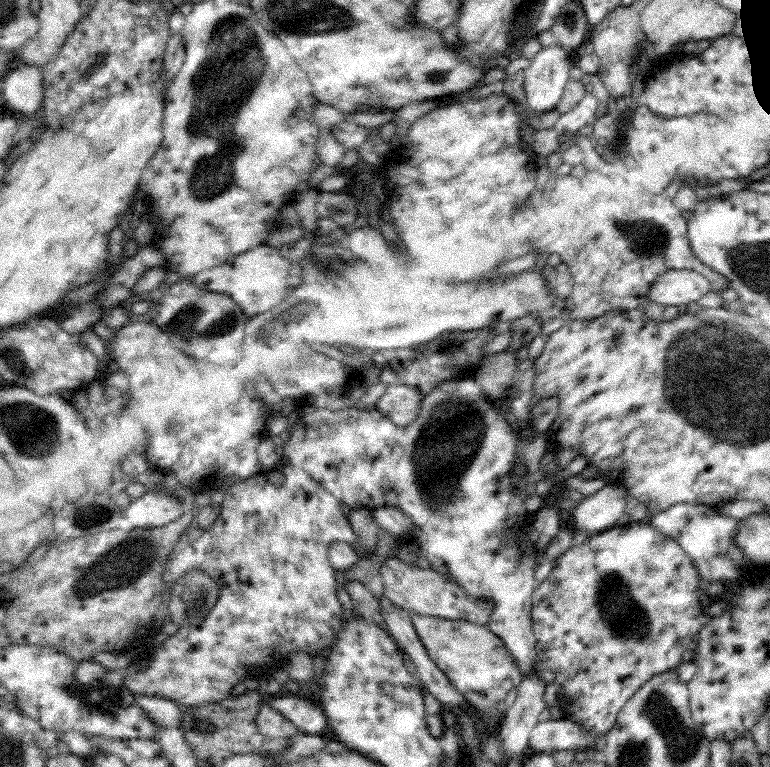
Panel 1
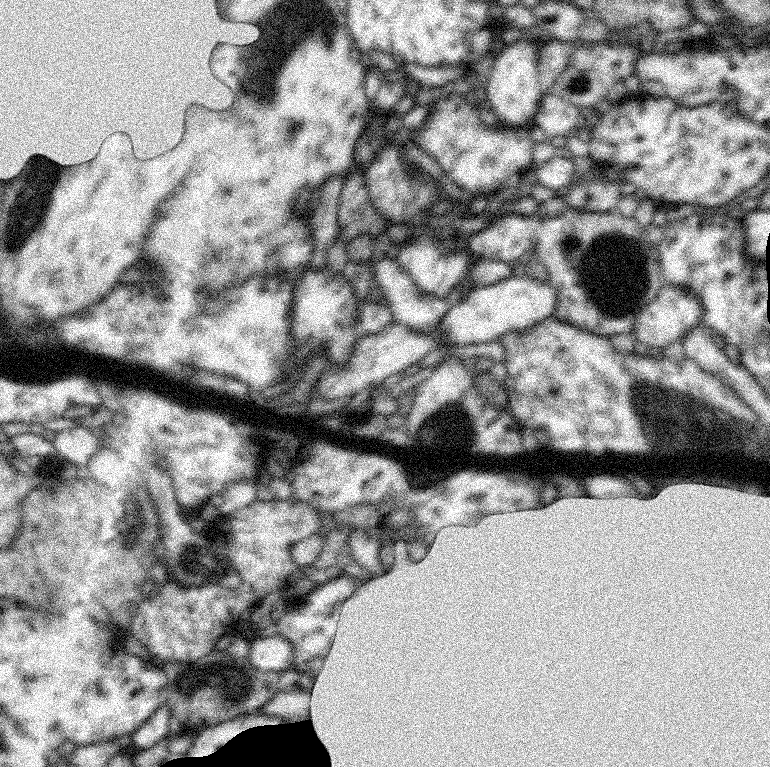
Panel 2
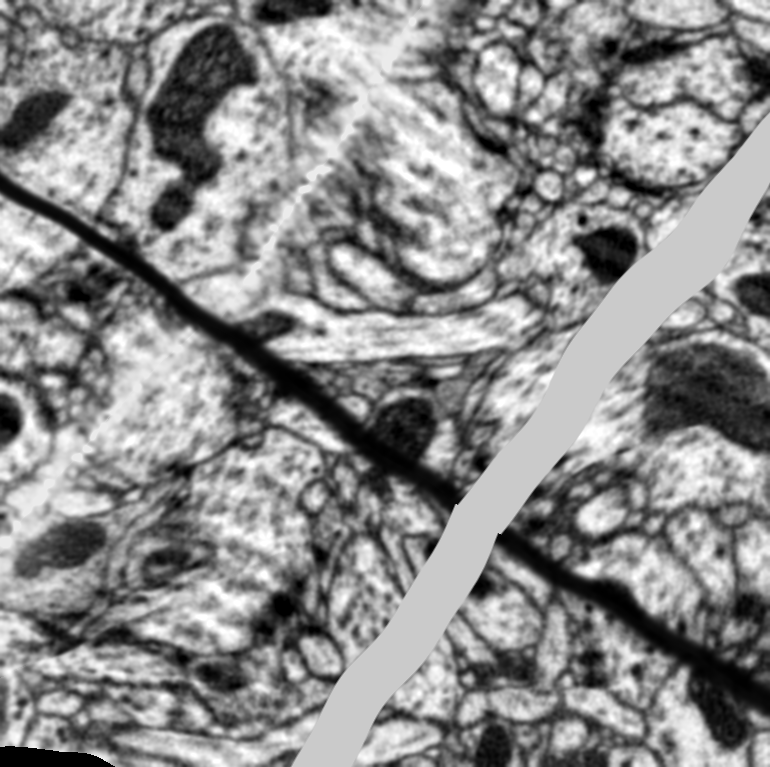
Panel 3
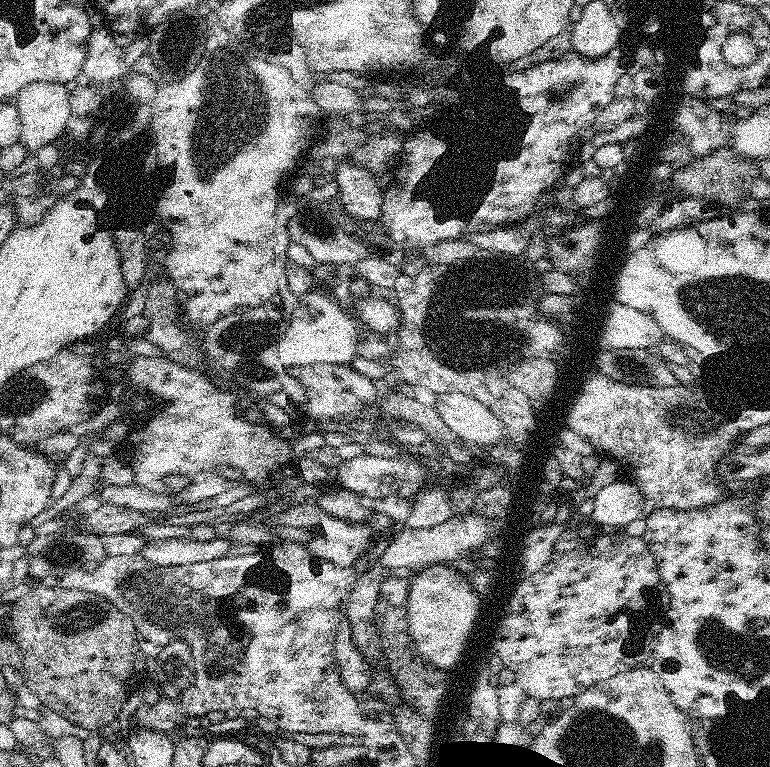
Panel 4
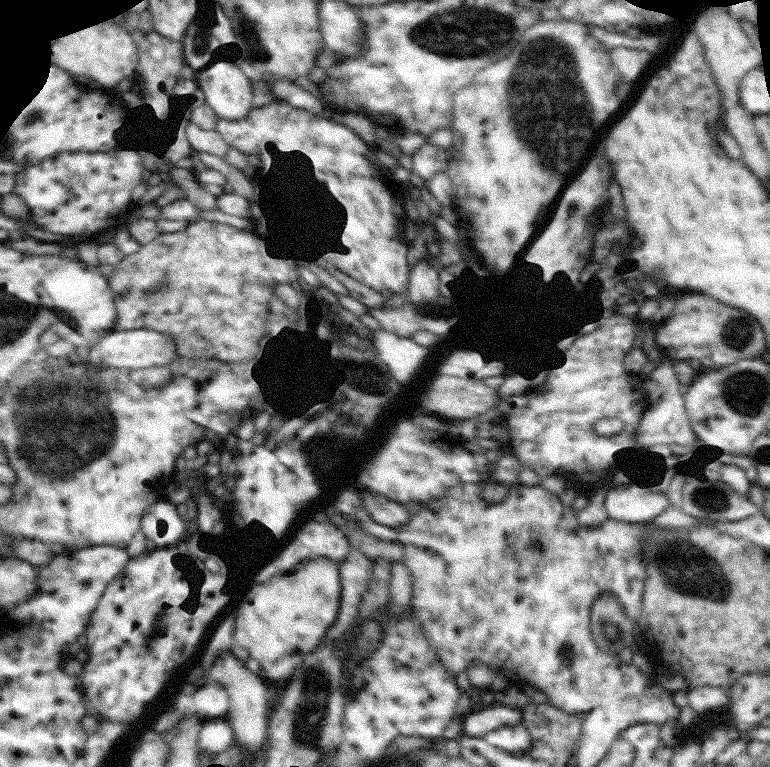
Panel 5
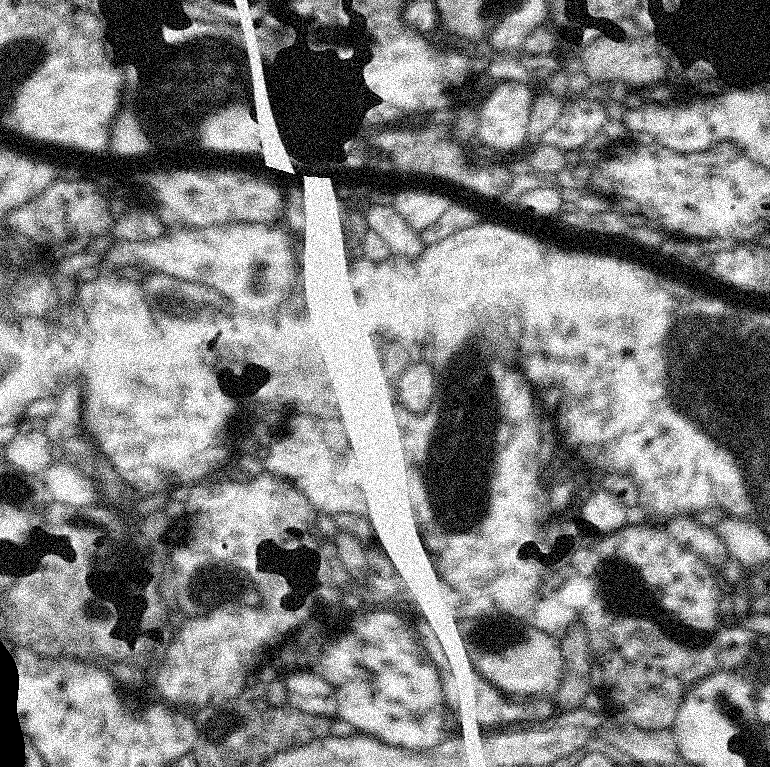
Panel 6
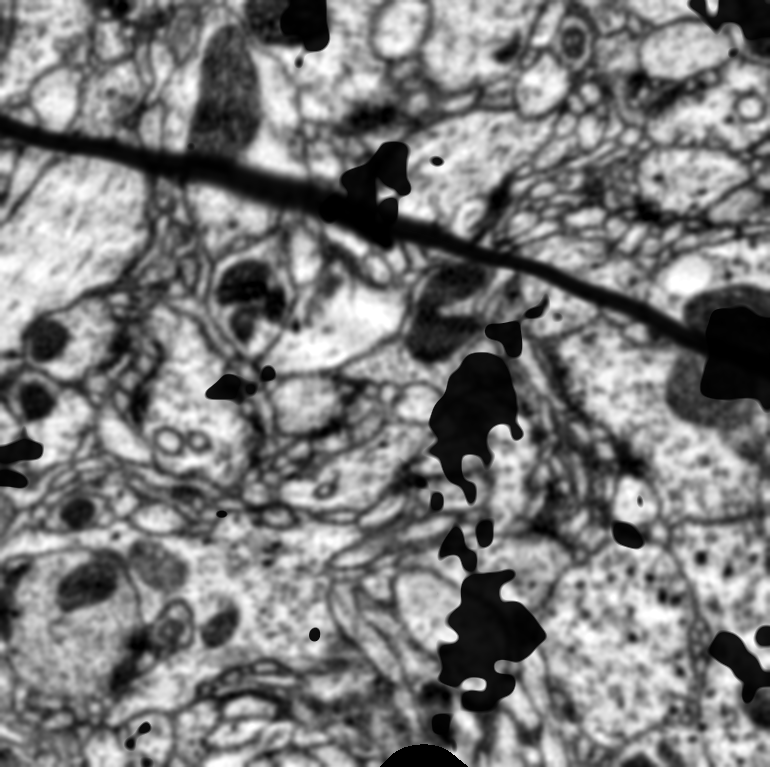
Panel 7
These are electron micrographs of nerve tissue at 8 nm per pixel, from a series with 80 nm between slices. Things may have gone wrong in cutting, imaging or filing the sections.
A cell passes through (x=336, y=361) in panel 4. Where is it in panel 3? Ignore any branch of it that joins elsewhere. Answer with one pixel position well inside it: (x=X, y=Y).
(x=290, y=328)

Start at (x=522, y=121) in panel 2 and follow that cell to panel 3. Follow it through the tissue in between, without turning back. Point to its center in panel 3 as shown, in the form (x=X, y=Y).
(x=496, y=81)

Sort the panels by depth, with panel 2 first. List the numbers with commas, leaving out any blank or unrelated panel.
2, 6, 3, 1, 5, 7, 4

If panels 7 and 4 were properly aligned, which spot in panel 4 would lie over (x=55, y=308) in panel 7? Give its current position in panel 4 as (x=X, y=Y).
(x=29, y=357)

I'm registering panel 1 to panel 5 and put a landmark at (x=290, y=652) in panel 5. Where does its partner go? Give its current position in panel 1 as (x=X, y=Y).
(x=476, y=698)

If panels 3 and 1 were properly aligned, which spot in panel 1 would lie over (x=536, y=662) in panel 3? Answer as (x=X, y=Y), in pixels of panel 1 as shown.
(x=513, y=708)

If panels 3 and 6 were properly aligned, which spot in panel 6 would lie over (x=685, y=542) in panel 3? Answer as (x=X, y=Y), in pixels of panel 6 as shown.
(x=682, y=534)

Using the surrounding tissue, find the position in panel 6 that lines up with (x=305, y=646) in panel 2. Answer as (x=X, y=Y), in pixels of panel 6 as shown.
(x=352, y=686)

